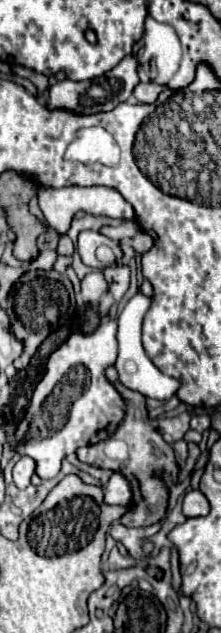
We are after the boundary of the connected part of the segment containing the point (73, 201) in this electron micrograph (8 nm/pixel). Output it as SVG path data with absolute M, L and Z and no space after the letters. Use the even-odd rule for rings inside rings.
M39 187L39 207L43 203L43 215L49 229L55 229L59 235L65 235L71 227L71 221L77 211L87 211L93 215L105 215L105 217L117 217L117 219L133 219L135 211L133 207L123 199L123 195L111 187Z

